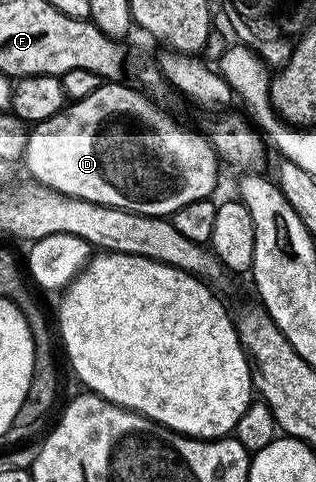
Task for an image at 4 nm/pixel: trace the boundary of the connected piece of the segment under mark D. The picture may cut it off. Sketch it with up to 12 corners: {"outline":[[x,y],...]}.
{"outline":[[125,83],[27,133],[52,192],[169,218],[212,199],[210,141]]}

